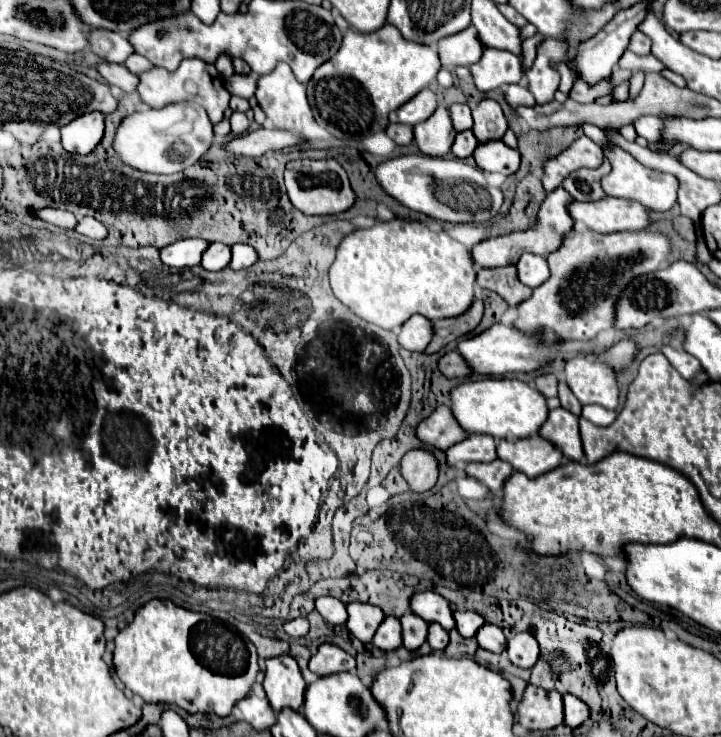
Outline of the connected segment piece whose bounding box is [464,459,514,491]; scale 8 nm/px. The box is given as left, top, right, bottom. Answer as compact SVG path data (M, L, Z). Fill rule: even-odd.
M502 459L490 461L490 463L468 463L464 469L470 477L476 477L478 481L482 481L488 489L498 491L502 489L504 481L512 475L512 467L510 463L504 463Z

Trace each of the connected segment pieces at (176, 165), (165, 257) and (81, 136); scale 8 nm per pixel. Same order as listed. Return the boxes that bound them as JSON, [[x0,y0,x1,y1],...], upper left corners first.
[[114,103,214,173],[160,239,208,269],[60,113,104,155]]

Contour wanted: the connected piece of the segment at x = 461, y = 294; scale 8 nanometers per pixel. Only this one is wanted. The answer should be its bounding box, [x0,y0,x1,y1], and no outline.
[330,219,476,329]

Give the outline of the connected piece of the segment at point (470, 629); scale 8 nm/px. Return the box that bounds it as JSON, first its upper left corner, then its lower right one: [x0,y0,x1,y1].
[454,611,486,637]

